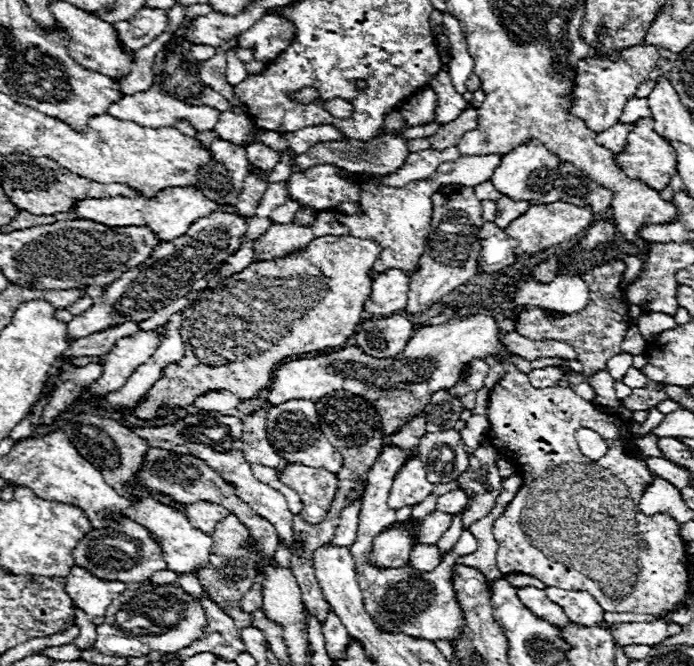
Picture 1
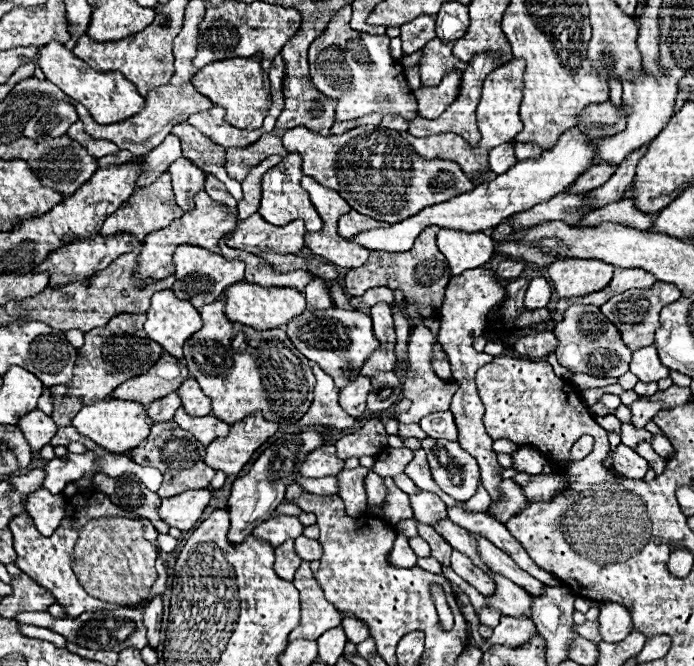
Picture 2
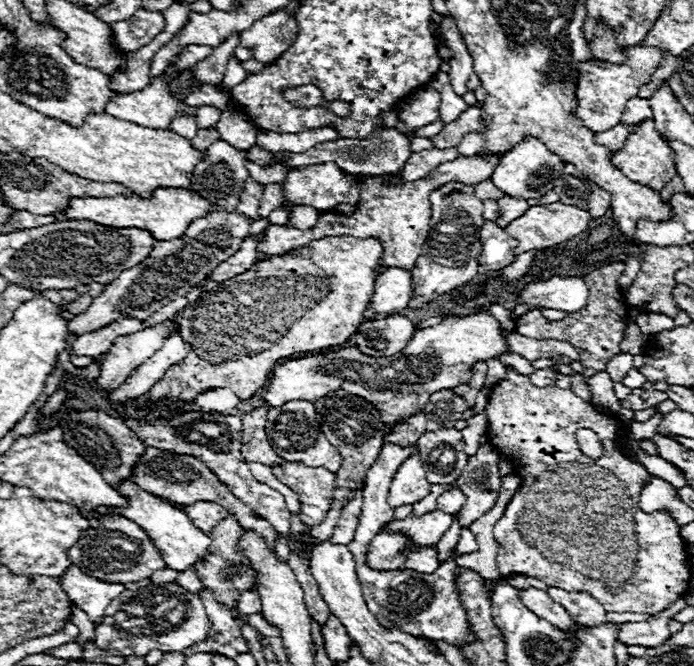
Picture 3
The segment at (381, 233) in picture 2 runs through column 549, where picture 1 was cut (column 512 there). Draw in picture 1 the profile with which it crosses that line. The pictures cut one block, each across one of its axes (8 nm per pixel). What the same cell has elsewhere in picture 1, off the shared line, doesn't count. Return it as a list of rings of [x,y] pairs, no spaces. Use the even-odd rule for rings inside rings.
[[[532,140],[528,144],[520,144],[512,152],[504,154],[502,162],[494,170],[490,182],[504,196],[510,196],[510,198],[516,198],[516,200],[538,200],[552,188],[552,180],[558,176],[558,168],[560,168],[558,156],[548,152],[540,142]]]

